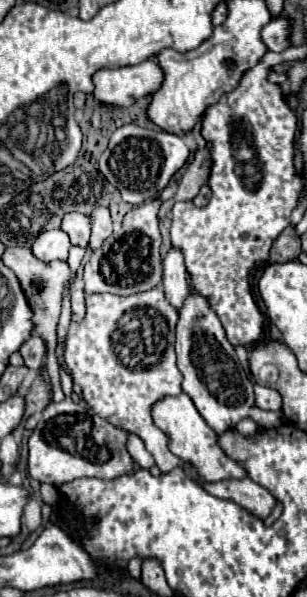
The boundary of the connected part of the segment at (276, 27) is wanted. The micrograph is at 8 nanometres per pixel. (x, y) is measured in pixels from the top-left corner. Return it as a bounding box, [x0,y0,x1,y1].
[261,18,289,52]

